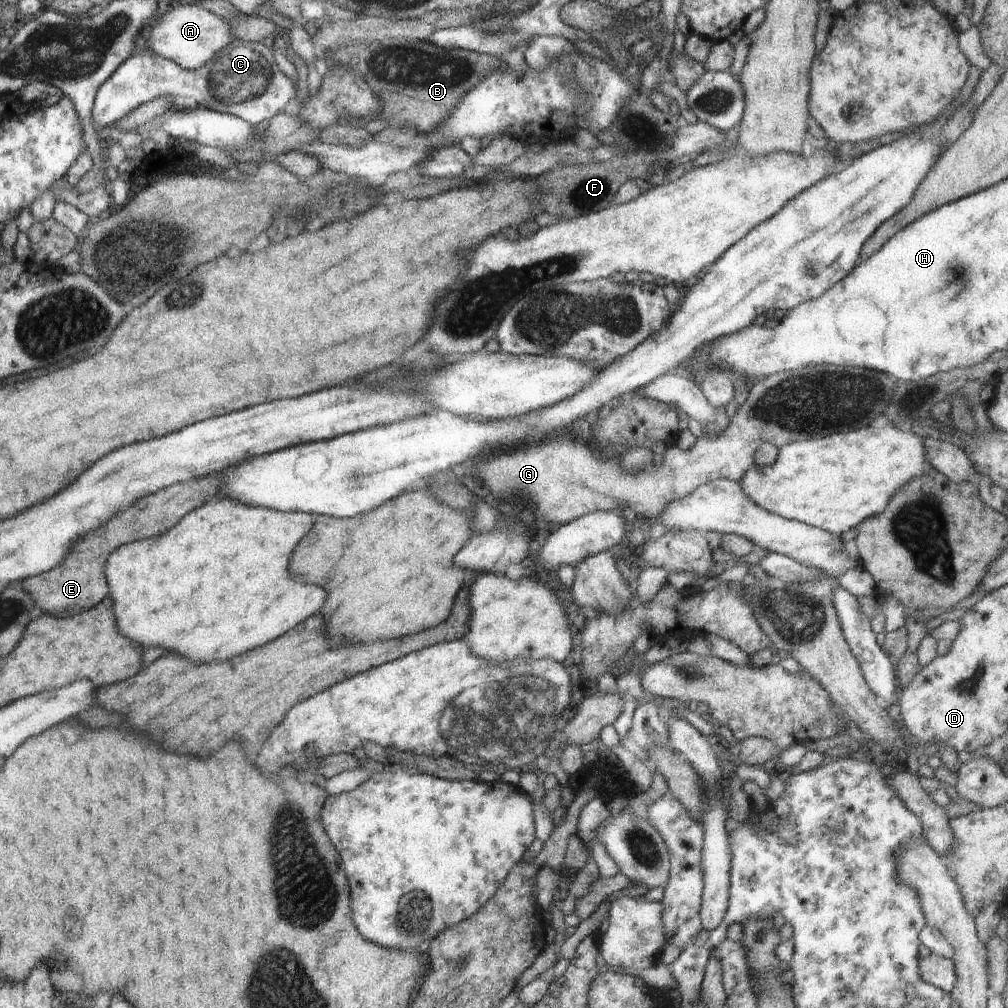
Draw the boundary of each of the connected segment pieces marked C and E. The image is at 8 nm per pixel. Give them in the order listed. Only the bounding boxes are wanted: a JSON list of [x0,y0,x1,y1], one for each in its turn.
[[92,39,297,130],[21,475,220,617]]

